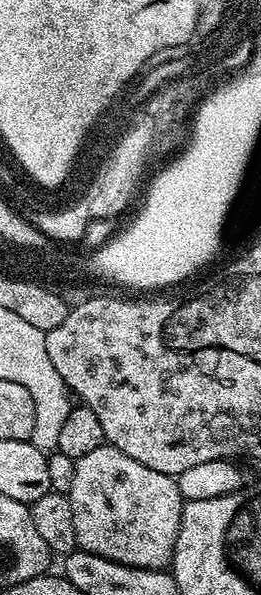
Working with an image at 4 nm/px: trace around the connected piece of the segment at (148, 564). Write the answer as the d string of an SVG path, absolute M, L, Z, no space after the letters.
M103 444L75 461L75 477L67 493L72 502L78 548L133 568L165 569L173 559L175 540L182 521L183 499L178 483L166 474L136 462L120 450Z

